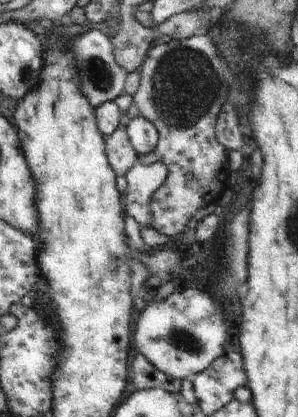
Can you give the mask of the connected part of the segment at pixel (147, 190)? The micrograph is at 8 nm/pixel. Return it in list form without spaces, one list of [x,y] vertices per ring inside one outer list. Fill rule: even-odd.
[[[136,161],[136,165],[126,173],[128,189],[121,196],[126,215],[134,218],[144,227],[152,225],[150,201],[155,191],[164,185],[167,170],[162,163],[144,165]]]

